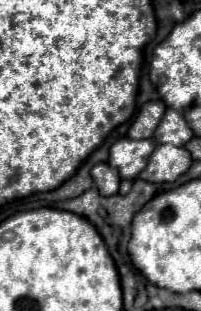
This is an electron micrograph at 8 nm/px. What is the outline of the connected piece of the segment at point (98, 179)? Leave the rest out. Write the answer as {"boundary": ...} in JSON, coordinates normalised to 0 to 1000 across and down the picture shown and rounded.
{"boundary":[[[488,524],[458,537],[448,550],[468,595],[488,601],[498,627],[567,627],[587,621],[587,595],[597,595],[597,563],[587,550],[567,550],[567,537],[547,537],[537,524]]]}

